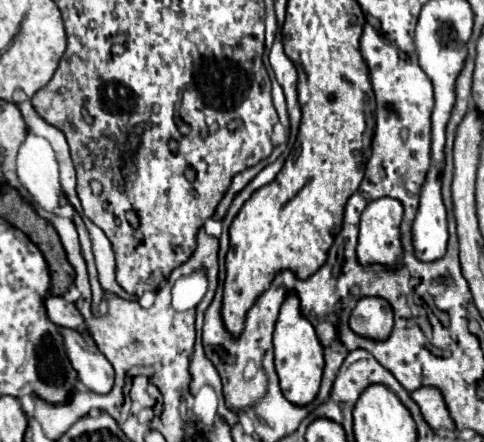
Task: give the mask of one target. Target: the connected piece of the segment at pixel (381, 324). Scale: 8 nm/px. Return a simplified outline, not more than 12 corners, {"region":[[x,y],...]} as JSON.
{"region":[[362,297],[350,327],[384,341],[392,331],[392,307],[382,297]]}

